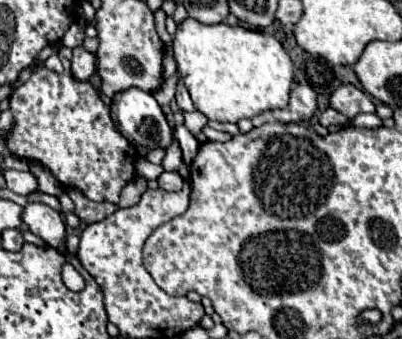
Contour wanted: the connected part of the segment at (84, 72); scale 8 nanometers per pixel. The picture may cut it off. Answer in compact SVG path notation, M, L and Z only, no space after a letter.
M81 44L81 46L73 48L73 60L71 60L71 64L73 64L71 74L73 74L75 78L79 78L79 80L89 80L91 74L95 72L95 68L97 68L97 54L89 52L89 50Z

